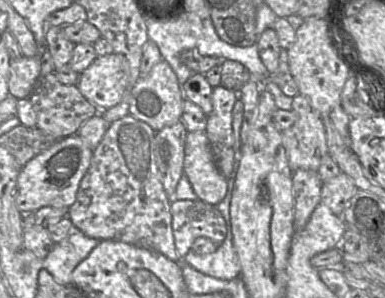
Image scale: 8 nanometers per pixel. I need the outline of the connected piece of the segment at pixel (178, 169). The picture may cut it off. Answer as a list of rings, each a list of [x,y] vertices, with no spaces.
[[[182,121],[156,132],[155,157],[160,180],[171,202],[179,180],[184,175],[184,149],[188,131]]]

